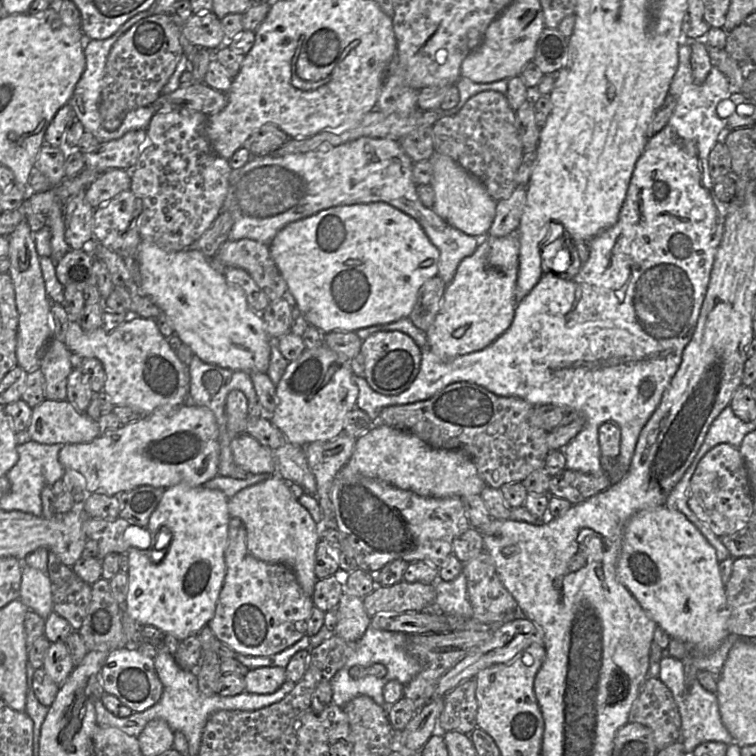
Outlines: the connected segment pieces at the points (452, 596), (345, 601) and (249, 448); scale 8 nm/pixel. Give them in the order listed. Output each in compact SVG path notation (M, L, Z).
M461 572L451 581L436 580L434 583L436 609L444 614L470 618L473 610L467 595L466 576Z
M343 586L343 593L337 609L338 622L333 631L334 635L347 642L359 640L364 635L371 620L364 608L363 598L350 594Z
M247 433L234 437L230 442L236 466L249 474L275 474L275 465L270 453L255 438Z

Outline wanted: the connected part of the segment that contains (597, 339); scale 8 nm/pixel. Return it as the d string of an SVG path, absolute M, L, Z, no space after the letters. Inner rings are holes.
M682 41L679 45L678 66L668 91L668 93L672 95L676 101L674 111L667 124L654 136L648 139L642 155L636 162L632 177L630 179L626 198L620 210L617 222L612 227L606 229L588 241L590 255L588 260L582 264L579 273L571 279L565 279L562 277L562 269L556 273L545 273L533 289L528 293L528 295L518 302L514 319L510 327L500 337L480 351L457 356L449 361L442 361L438 356L431 352L431 350L427 347L426 333L417 328L408 317L388 324L374 325L355 331L358 337L362 340L365 340L371 334L379 331L400 331L410 336L416 345L422 349L422 360L419 372L411 385L400 394L383 395L375 392L364 378L353 374L352 379L359 389L355 405L356 408L366 412L373 422L377 422L378 415L384 407L405 405L427 400L452 383L469 382L482 386L498 396L519 397L534 407L542 405L556 405L562 407L568 413L576 413L581 415L585 420L584 427L563 449L563 454L566 460L565 469L592 474L595 476L601 476L604 473L607 473L609 475L611 485L616 484L626 475L629 470L640 433L659 406L664 392L679 369L683 351L690 342L695 331L700 310L706 296L715 255L723 237L726 216L729 212L729 203L721 202L715 196L713 189L714 181L709 173L708 157L715 144L722 141L722 137L727 131L731 131L727 129L725 119L718 115L717 106L721 101L729 100L731 93L733 93L733 88L729 84L726 76L715 66L712 66L703 83L695 83L690 62L690 42L691 41ZM606 422L615 423L621 430L620 454L616 458L614 466L608 472L603 471L601 468L600 457L602 455L598 442L598 429L603 423Z

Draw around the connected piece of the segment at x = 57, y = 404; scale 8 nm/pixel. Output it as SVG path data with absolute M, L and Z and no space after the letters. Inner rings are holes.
M45 399L33 407L27 431L35 442L60 445L88 443L100 435L98 421L79 412L66 399Z

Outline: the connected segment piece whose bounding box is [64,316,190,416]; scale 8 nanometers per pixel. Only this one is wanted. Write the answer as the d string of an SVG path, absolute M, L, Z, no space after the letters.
M130 316L123 324L107 332L103 327L86 332L77 322L70 322L64 344L76 359L96 358L105 371L103 390L114 406L130 407L141 416L162 407L178 406L189 402L189 371L169 345L168 339L159 331L156 320Z

